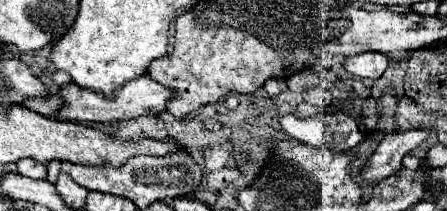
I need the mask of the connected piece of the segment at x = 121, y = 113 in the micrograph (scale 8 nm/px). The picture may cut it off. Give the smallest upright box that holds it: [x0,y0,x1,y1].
[57,76,173,122]

